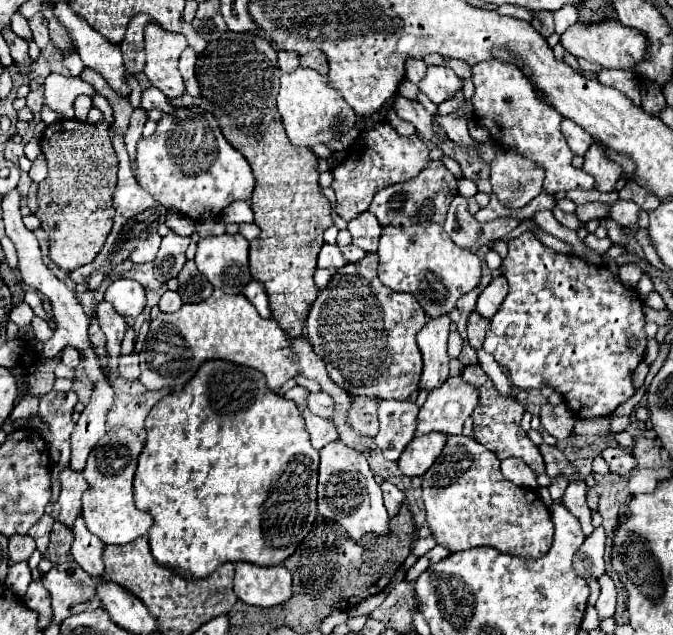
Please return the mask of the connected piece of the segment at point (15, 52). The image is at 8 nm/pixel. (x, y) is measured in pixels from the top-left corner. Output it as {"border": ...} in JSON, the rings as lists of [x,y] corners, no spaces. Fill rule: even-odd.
{"border":[[[5,27],[5,29],[1,29],[1,35],[5,37],[5,41],[7,41],[7,45],[9,45],[9,49],[11,49],[11,57],[15,59],[15,63],[17,65],[21,65],[19,69],[21,69],[21,73],[29,73],[29,53],[27,53],[27,41],[25,39],[21,39],[19,35],[15,35],[13,31],[11,31],[11,27]]]}

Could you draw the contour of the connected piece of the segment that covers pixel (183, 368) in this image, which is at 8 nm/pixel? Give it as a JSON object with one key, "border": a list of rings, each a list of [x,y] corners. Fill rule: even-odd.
{"border":[[[217,291],[201,303],[187,303],[175,313],[159,313],[159,317],[151,321],[147,339],[141,349],[141,377],[139,379],[147,389],[171,387],[173,391],[179,391],[191,379],[191,375],[195,375],[199,365],[207,359],[225,359],[225,361],[253,367],[267,377],[267,387],[271,391],[279,389],[285,381],[289,381],[291,377],[299,373],[297,355],[285,331],[279,327],[279,323],[275,323],[275,319],[259,317],[259,313],[253,309],[251,301],[247,301],[245,295],[225,295]]]}

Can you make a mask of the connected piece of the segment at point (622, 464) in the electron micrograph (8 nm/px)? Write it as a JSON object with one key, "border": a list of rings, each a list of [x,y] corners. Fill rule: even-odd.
{"border":[[[607,447],[601,453],[601,457],[607,461],[609,471],[619,473],[619,475],[627,475],[637,465],[635,457],[629,451],[625,451],[623,447]]]}

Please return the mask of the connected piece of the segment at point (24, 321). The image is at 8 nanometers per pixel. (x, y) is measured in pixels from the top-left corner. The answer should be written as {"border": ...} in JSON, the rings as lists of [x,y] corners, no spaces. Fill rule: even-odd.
{"border":[[[23,301],[19,305],[12,307],[9,317],[10,321],[18,325],[19,328],[22,328],[31,323],[34,312],[31,307]]]}

